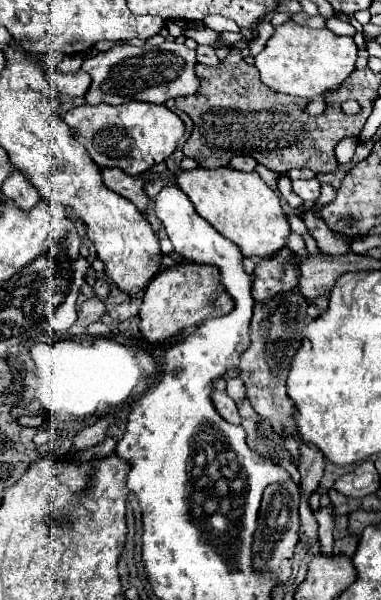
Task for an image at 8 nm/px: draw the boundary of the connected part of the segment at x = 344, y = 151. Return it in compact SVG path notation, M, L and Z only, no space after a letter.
M356 136L352 138L344 138L338 146L336 146L336 162L338 166L344 166L352 160L354 156L354 150L356 150Z

